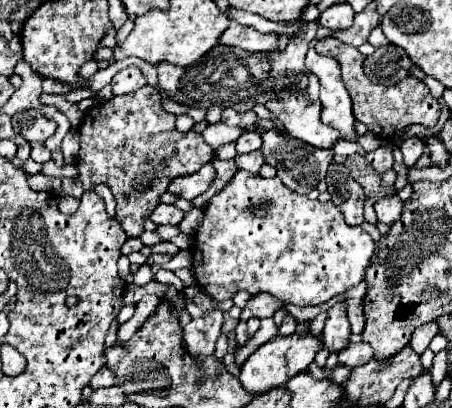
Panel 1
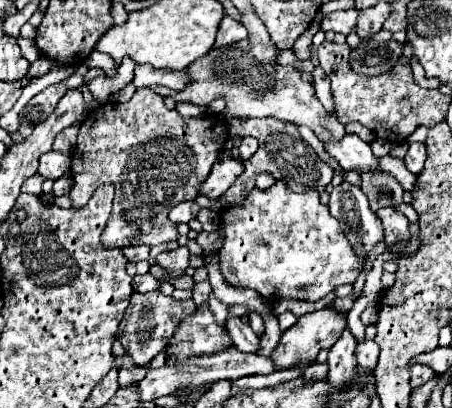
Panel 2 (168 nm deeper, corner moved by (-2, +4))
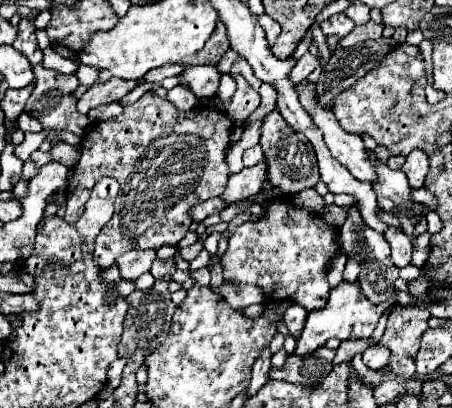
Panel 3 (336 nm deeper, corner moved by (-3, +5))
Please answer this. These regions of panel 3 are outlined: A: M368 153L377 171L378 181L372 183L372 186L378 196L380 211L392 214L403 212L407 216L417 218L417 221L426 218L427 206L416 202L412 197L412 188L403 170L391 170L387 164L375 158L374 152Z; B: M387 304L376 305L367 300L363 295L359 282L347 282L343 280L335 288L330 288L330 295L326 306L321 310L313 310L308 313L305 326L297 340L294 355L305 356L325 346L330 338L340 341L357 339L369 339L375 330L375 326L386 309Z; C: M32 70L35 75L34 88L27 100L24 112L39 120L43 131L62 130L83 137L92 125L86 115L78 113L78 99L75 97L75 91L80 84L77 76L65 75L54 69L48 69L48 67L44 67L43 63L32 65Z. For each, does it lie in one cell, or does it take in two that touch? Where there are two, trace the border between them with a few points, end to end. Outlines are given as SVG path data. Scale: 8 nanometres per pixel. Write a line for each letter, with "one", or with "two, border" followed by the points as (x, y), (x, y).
A: one
B: one
C: one

